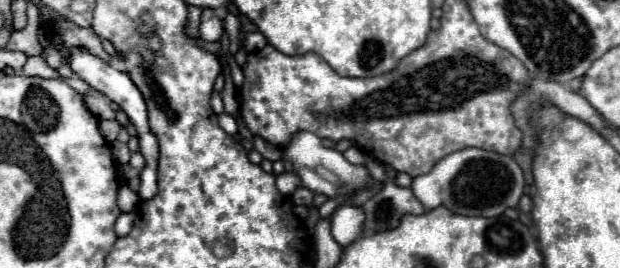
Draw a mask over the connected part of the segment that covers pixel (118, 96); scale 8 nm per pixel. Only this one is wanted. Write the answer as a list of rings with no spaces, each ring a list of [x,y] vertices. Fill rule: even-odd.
[[[70,47],[68,49],[68,61],[66,65],[82,79],[86,81],[92,89],[100,91],[102,95],[106,95],[110,101],[114,101],[116,105],[120,105],[124,109],[124,113],[128,115],[128,119],[132,121],[132,125],[138,129],[138,139],[140,139],[140,153],[146,157],[146,167],[144,171],[140,173],[140,179],[142,179],[142,185],[138,189],[138,197],[142,201],[148,201],[150,197],[154,197],[156,193],[156,167],[158,167],[158,141],[156,137],[150,133],[150,127],[148,127],[148,111],[146,111],[146,101],[142,97],[142,93],[138,93],[138,87],[130,81],[130,77],[118,69],[114,69],[112,65],[104,63],[100,57],[92,55],[88,49],[84,47]]]

